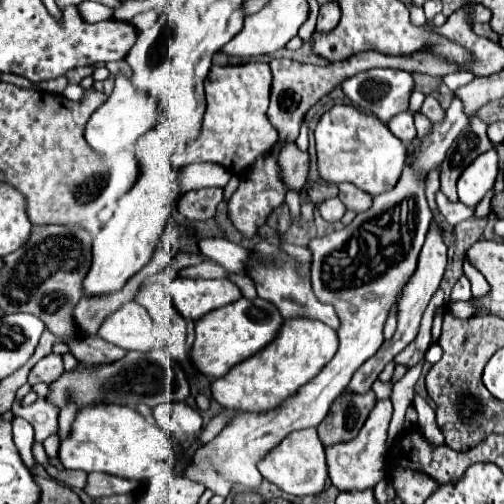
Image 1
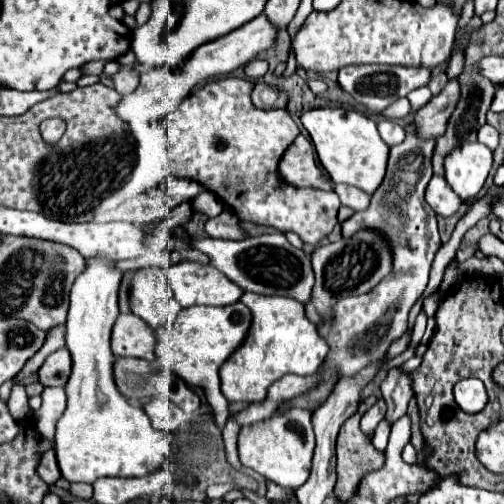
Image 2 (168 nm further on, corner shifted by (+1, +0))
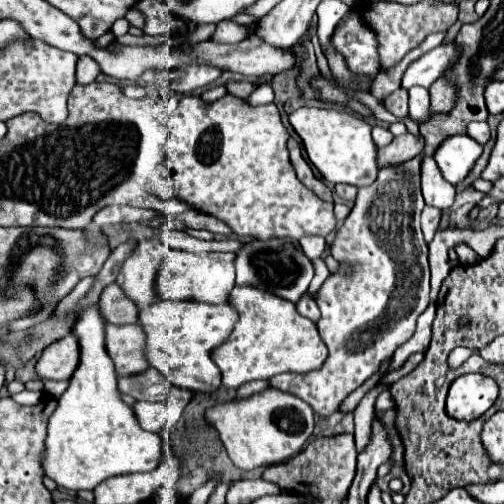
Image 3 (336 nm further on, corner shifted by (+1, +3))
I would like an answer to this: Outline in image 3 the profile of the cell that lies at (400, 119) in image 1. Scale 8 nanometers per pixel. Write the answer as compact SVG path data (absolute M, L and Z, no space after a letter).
M374 126L372 128L372 140L374 140L374 144L378 146L378 148L382 148L382 146L388 146L390 142L392 142L392 134L386 130L386 128L382 128L382 126Z

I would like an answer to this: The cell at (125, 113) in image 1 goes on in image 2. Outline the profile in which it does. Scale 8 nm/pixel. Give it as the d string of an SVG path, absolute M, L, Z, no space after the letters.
M262 13L260 17L254 17L252 21L242 25L240 29L234 29L232 33L228 33L224 37L218 37L210 43L200 45L192 53L192 57L184 63L184 67L174 71L174 73L170 69L164 69L164 67L142 71L138 89L134 93L122 97L122 101L116 105L116 115L124 123L132 123L136 119L146 121L146 123L162 121L170 111L174 111L180 105L180 101L186 95L190 95L192 87L198 85L202 79L232 73L234 69L250 63L252 59L256 59L260 53L274 49L276 41L278 41L278 27L266 17L266 13Z

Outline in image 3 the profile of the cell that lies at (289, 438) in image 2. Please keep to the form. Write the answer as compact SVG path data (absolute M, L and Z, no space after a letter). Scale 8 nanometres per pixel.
M272 386L248 398L216 404L208 408L204 416L212 424L212 428L218 430L230 460L240 470L254 470L260 466L270 466L288 460L306 444L314 430L312 408L304 400L280 392Z

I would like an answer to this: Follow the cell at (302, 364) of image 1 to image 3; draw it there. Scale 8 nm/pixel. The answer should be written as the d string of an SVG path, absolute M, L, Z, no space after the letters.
M234 286L228 302L240 318L226 342L212 350L212 360L220 368L226 388L240 388L250 380L266 380L282 372L304 374L324 364L328 352L316 324L300 316L292 302L254 286Z

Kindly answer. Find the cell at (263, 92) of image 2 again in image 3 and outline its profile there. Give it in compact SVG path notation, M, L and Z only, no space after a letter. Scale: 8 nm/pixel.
M248 80L228 82L228 84L226 84L226 92L228 92L230 96L238 96L238 98L248 96L248 94L250 94L254 88L256 88L256 86L252 86L252 82L248 82Z

